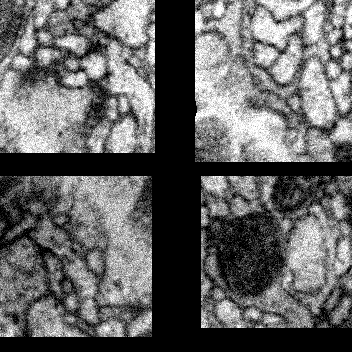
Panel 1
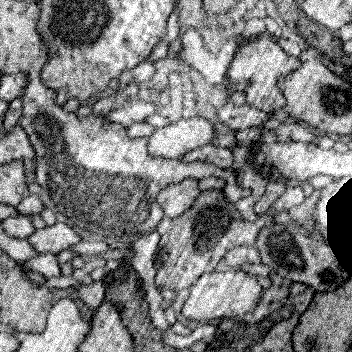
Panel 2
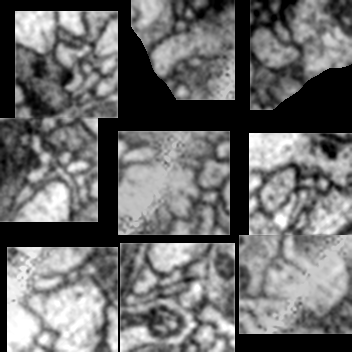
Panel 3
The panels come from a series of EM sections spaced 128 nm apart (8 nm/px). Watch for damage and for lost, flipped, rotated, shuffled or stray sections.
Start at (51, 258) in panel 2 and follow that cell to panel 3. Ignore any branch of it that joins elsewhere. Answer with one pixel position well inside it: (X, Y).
(142, 153)

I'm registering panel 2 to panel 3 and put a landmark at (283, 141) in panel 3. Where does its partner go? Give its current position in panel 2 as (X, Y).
(76, 156)

